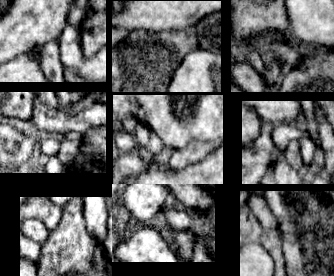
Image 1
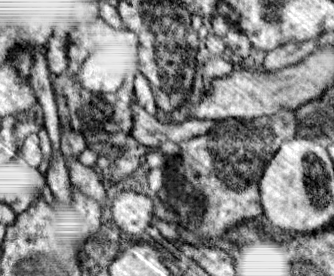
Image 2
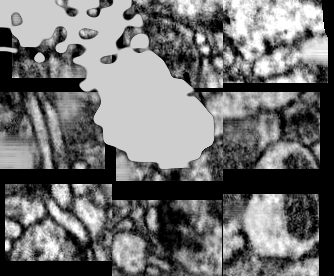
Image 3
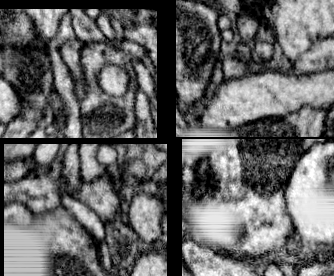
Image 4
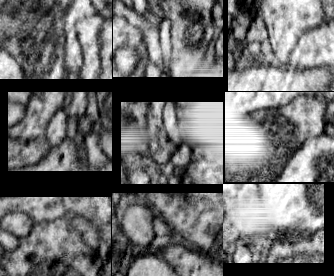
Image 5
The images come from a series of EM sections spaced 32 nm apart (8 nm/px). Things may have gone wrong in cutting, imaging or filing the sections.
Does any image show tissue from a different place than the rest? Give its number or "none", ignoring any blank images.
none

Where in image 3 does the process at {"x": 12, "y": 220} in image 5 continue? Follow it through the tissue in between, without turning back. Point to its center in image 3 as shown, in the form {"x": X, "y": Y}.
{"x": 9, "y": 228}

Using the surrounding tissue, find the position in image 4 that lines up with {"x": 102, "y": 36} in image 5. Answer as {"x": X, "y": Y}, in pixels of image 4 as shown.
{"x": 87, "y": 60}

